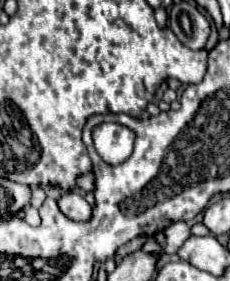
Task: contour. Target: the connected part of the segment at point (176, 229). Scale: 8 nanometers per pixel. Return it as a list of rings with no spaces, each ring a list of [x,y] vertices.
[[[173,222],[171,226],[165,228],[165,234],[167,234],[167,242],[163,246],[163,252],[175,254],[181,248],[181,244],[191,236],[191,228],[187,222]]]

